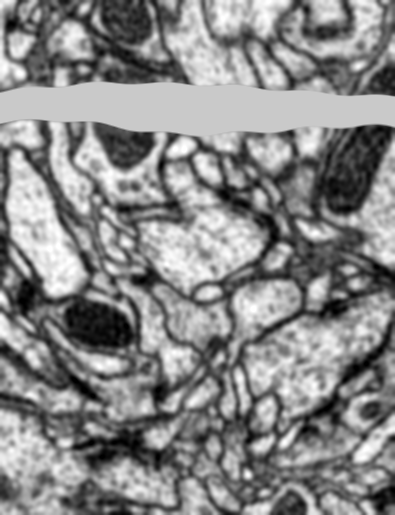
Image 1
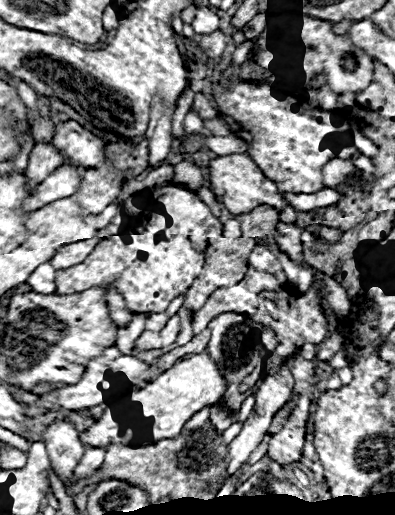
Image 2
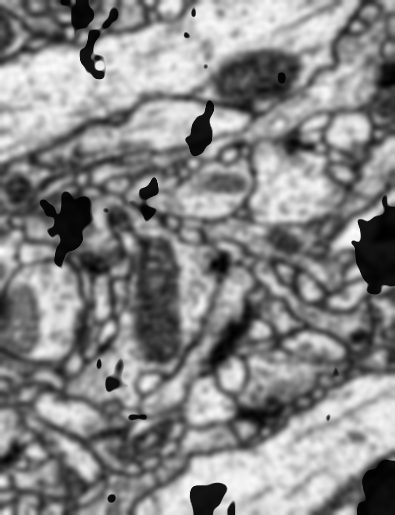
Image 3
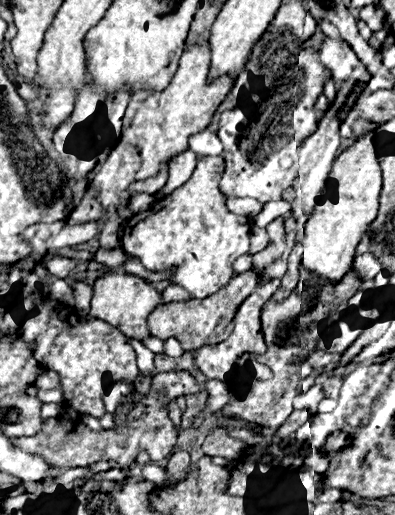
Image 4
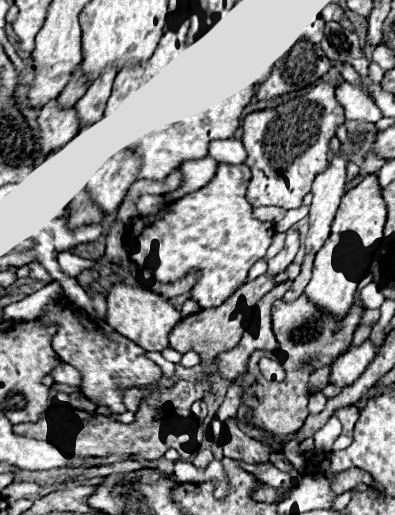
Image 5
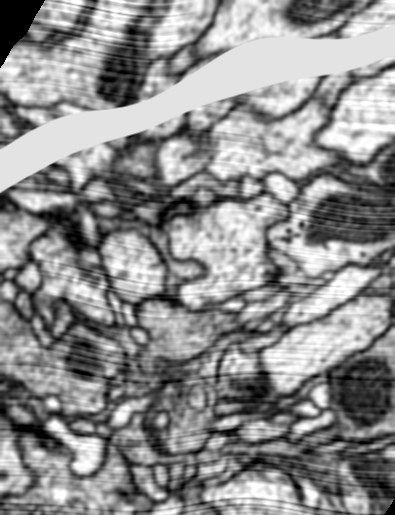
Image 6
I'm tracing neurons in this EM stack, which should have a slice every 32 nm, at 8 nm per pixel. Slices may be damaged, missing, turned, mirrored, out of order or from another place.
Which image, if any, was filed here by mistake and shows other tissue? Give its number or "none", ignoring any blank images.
3

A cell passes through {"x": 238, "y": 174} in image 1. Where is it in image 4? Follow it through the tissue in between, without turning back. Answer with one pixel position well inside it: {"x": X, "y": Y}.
{"x": 152, "y": 186}

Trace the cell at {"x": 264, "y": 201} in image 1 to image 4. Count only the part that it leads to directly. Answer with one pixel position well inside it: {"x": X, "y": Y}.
{"x": 142, "y": 202}

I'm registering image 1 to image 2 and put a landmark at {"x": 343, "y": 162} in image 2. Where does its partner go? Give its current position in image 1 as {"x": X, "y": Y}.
{"x": 277, "y": 414}

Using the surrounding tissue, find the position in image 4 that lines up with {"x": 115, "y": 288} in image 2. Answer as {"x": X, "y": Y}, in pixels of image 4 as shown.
{"x": 220, "y": 205}

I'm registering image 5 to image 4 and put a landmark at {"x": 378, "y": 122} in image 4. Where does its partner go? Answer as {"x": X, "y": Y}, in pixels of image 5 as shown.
{"x": 385, "y": 159}

